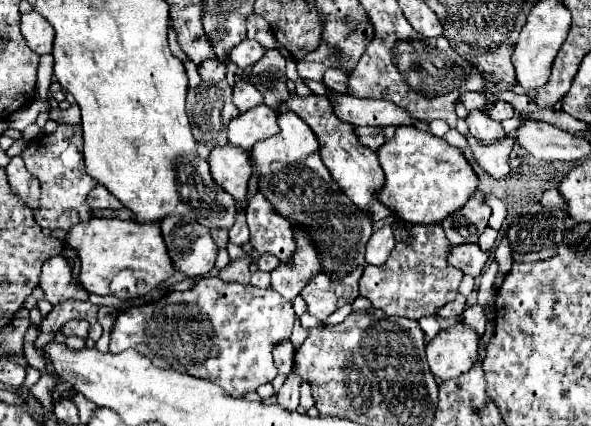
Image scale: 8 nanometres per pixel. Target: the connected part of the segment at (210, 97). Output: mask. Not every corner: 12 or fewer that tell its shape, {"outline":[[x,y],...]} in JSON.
{"outline":[[223,80],[189,88],[195,142],[229,144],[227,124],[241,112]]}

